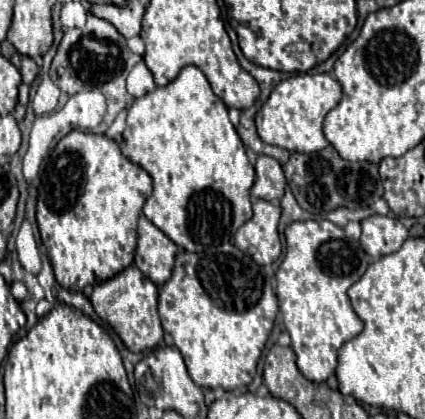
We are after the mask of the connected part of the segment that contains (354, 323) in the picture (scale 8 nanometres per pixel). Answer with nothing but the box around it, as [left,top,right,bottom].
[276,219,370,383]

